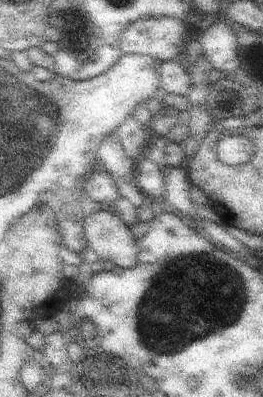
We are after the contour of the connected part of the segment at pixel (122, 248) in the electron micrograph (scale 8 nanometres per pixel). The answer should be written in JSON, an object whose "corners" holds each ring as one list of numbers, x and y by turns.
{"corners":[[100,210,85,217,84,227,89,247,95,250,101,260,111,261,124,269,138,265,138,238,134,237,119,216]]}

